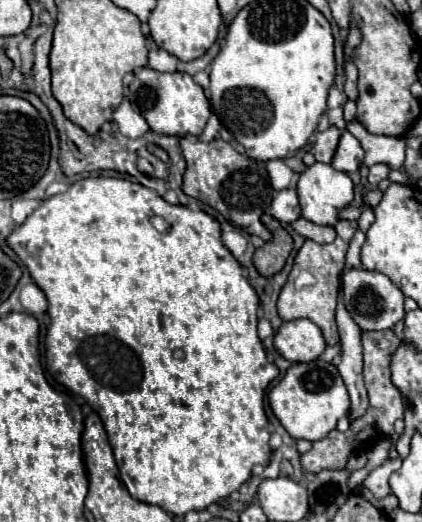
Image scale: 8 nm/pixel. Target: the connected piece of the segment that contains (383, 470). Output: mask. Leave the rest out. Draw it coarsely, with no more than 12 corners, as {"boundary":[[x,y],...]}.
{"boundary":[[400,458],[386,460],[364,478],[378,500],[390,494],[388,478],[402,464]]}

